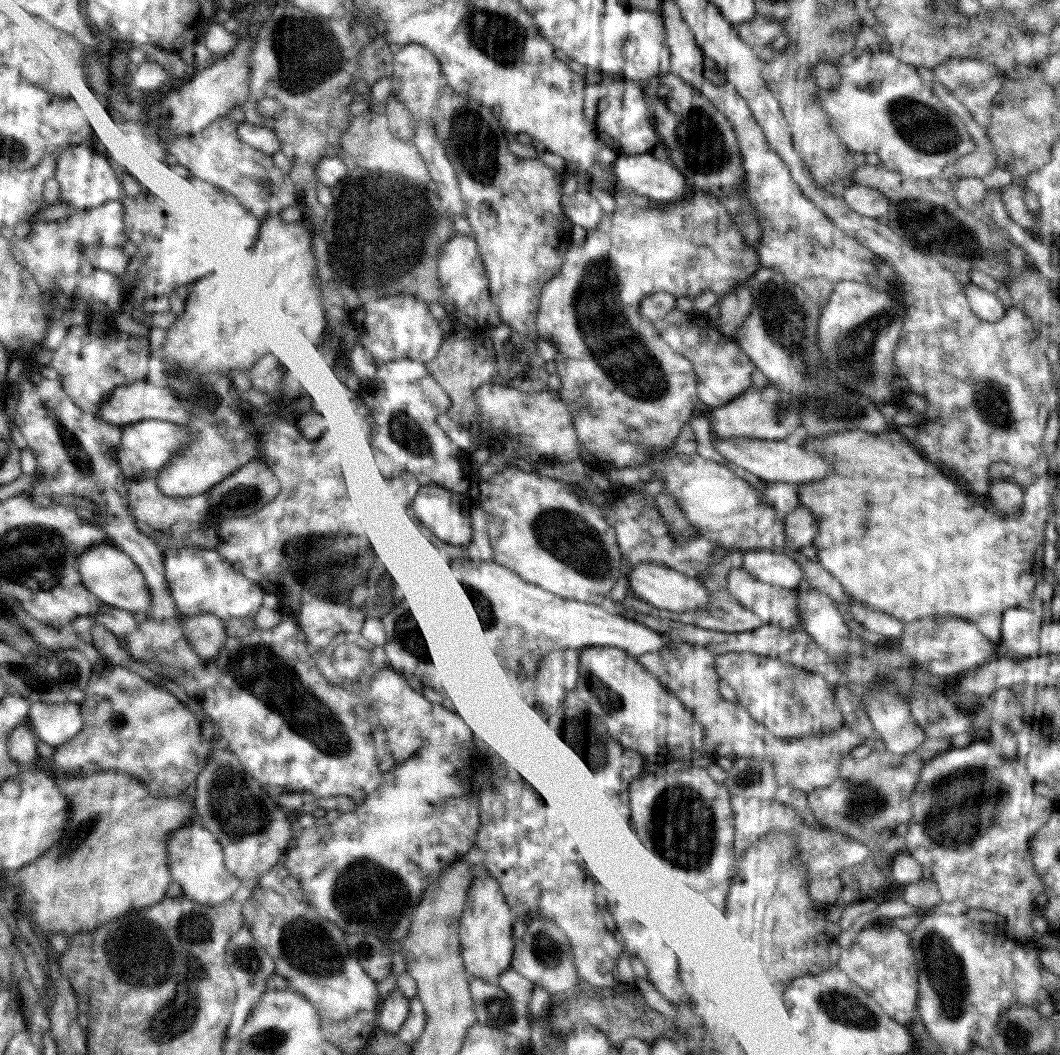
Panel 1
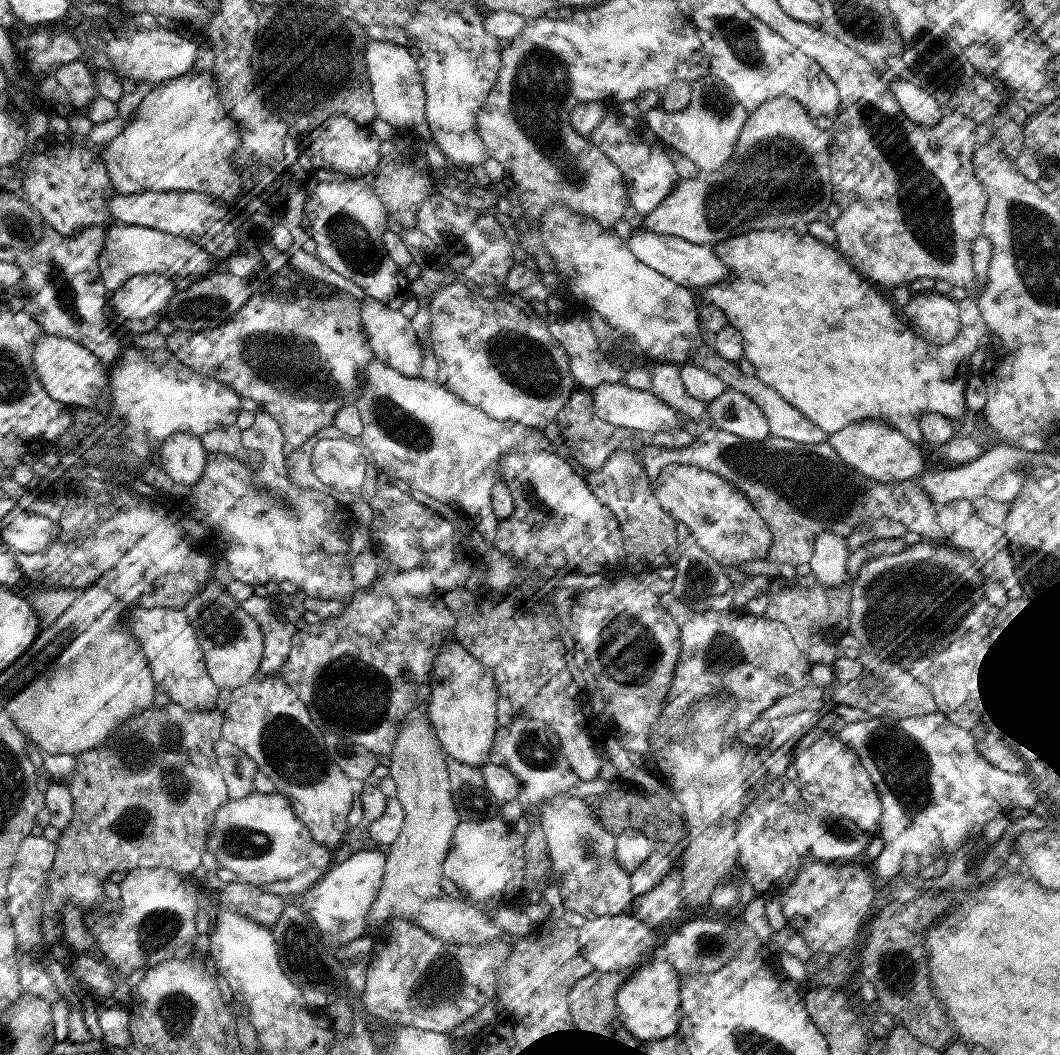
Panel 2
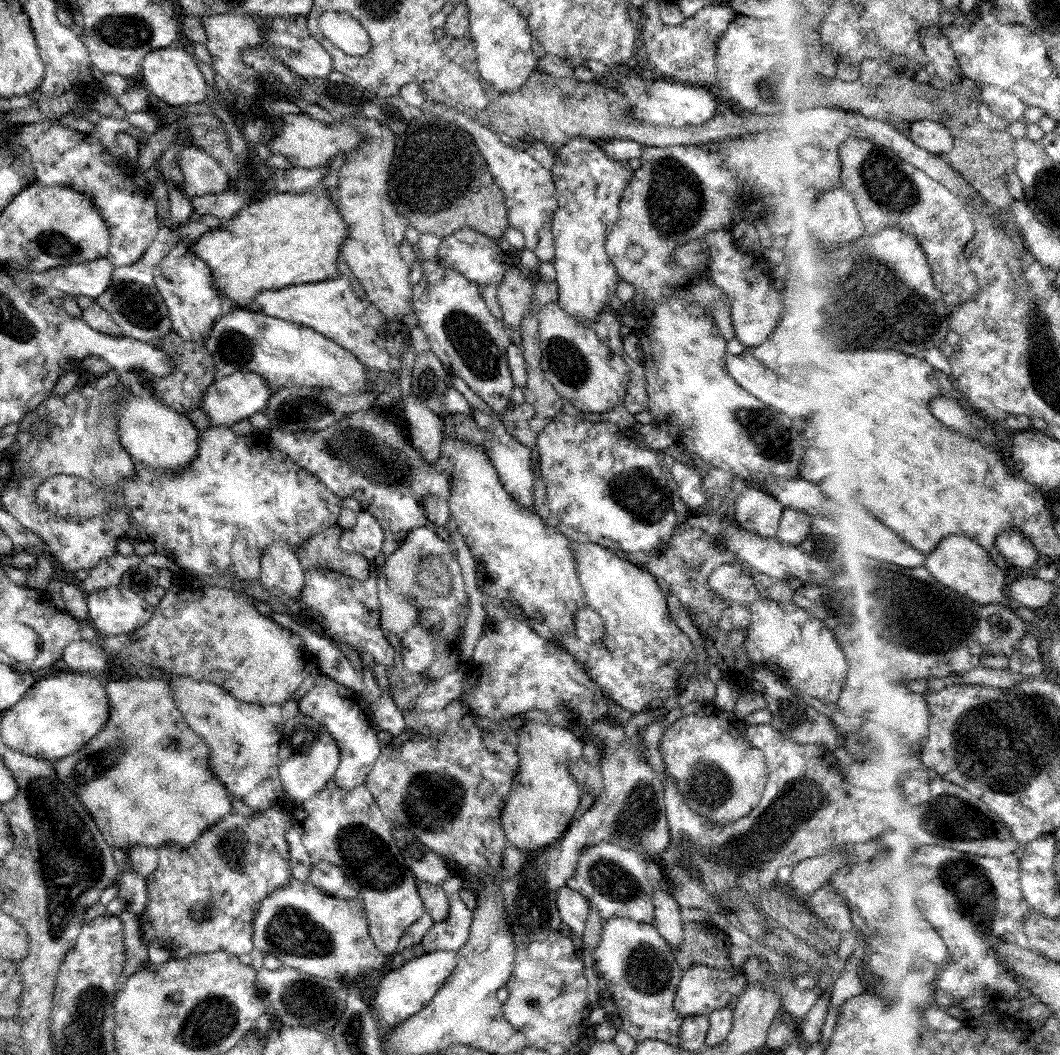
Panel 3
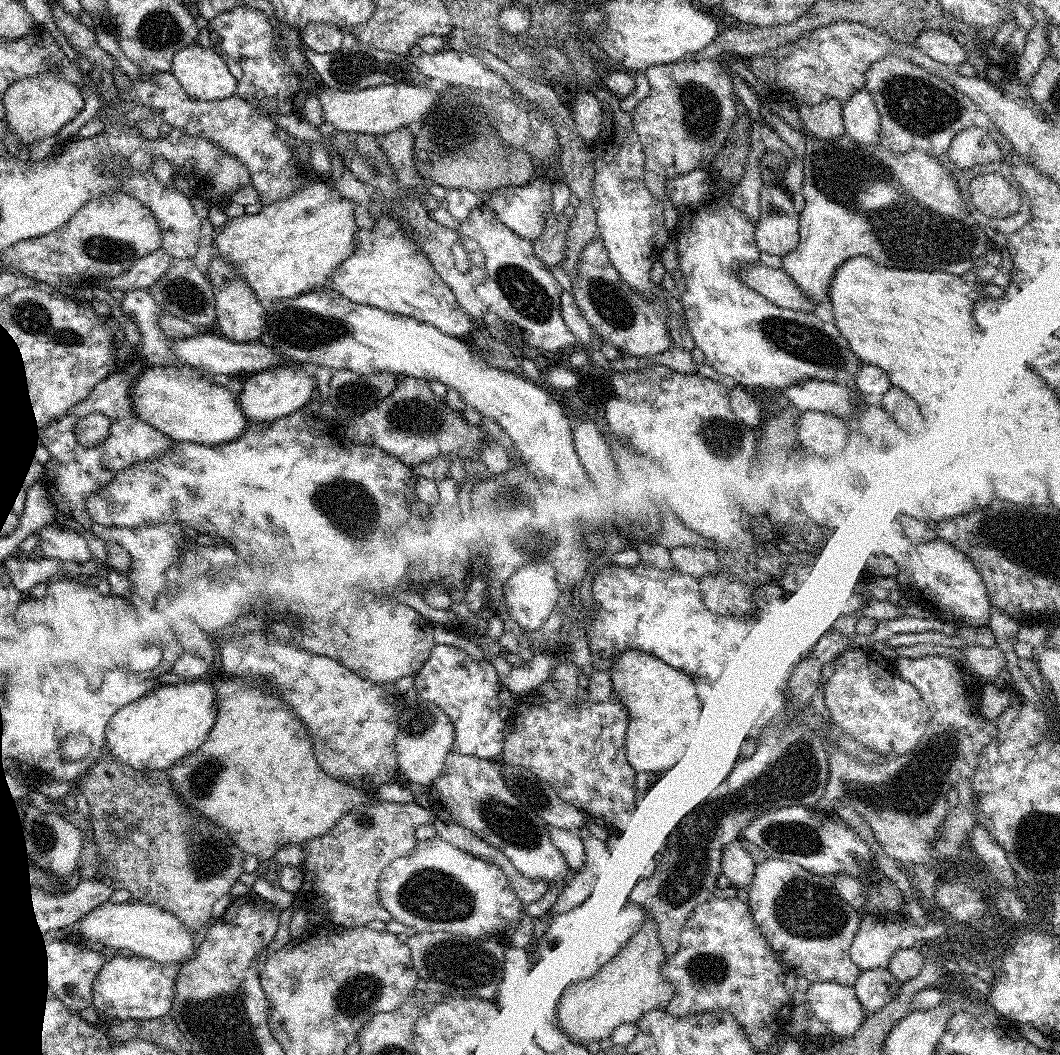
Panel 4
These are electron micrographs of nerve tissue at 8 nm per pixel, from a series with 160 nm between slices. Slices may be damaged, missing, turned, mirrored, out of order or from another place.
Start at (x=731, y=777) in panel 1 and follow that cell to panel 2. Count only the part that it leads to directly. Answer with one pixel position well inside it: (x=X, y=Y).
(x=700, y=582)

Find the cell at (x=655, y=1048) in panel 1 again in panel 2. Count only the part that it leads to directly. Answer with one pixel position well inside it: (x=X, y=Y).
(x=652, y=873)

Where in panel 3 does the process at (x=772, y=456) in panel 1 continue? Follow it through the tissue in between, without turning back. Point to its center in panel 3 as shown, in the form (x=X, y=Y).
(x=765, y=385)

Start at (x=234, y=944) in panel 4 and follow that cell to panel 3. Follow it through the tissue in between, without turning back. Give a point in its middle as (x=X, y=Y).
(x=83, y=1015)

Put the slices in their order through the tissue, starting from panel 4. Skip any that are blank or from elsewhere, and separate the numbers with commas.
4, 3, 2, 1

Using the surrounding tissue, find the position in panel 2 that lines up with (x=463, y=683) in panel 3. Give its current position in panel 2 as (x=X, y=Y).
(x=374, y=572)

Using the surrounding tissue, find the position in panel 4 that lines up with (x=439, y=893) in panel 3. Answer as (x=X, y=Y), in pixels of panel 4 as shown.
(x=581, y=846)

